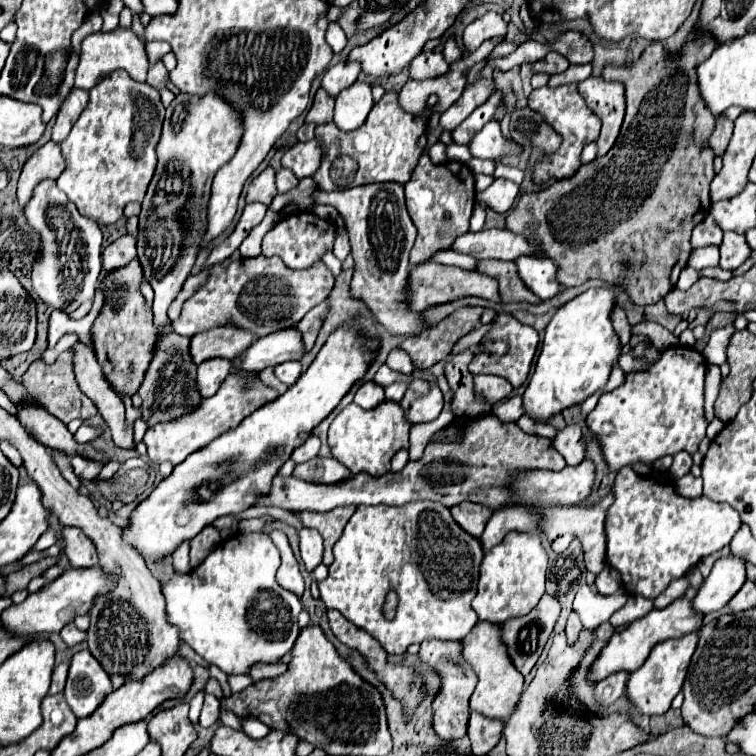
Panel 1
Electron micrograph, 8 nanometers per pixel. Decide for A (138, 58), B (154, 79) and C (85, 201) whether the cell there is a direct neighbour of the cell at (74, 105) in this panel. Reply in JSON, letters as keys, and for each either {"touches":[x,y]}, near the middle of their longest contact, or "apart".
{"A":{"touches":[81,88]},"B":"apart","C":{"touches":[78,117]}}

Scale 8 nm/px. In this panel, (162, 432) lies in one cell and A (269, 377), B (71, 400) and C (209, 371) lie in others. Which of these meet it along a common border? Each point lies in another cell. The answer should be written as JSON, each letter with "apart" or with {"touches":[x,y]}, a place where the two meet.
{"A":{"touches":[269,386]},"B":"apart","C":{"touches":[218,388]}}

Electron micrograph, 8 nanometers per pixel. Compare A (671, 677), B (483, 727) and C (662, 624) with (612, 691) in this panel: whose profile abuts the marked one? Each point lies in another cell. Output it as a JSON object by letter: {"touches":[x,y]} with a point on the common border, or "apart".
{"A":{"touches":[626,683]},"B":"apart","C":{"touches":[614,672]}}

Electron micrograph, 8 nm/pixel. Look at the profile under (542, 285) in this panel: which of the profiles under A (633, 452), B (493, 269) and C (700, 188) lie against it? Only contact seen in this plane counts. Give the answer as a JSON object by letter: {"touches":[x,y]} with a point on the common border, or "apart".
{"A":"apart","B":{"touches":[524,282]},"C":{"touches":[557,271]}}

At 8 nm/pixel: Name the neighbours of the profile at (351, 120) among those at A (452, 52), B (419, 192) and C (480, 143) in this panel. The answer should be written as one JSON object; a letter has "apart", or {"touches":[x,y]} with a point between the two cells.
{"A":"apart","B":"apart","C":"apart"}

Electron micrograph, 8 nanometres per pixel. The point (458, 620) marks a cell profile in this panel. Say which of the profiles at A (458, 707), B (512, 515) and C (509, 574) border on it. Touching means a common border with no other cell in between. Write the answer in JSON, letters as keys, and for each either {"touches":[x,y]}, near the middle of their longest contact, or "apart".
{"A":{"touches":[440,641]},"B":{"touches":[481,545]},"C":{"touches":[475,590]}}

